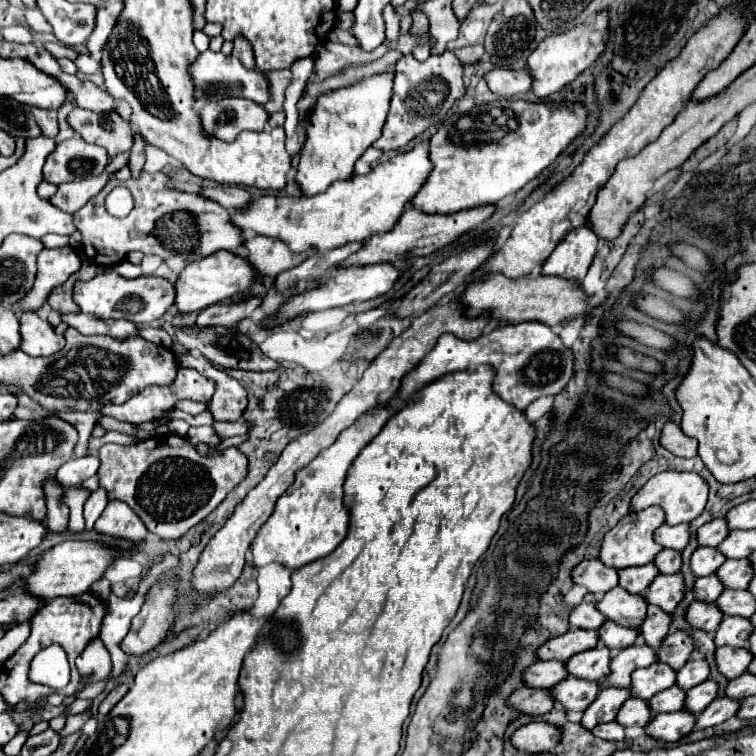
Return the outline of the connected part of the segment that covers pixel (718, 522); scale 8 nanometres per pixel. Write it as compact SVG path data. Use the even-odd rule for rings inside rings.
M713 519L709 523L705 523L699 531L697 531L697 539L699 545L707 545L707 547L717 547L717 543L721 543L725 537L729 535L729 525L725 519Z

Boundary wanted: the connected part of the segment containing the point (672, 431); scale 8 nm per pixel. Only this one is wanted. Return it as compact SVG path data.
M665 423L663 431L661 431L661 439L659 443L671 451L673 455L677 457L695 457L697 455L697 441L695 439L689 439L679 425L675 423Z

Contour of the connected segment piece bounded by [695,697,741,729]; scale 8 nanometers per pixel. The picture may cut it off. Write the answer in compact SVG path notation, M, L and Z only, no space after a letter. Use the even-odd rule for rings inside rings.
M719 697L697 717L695 729L707 729L707 727L719 725L719 723L727 721L729 717L737 715L739 709L741 709L741 701L729 699L729 697Z

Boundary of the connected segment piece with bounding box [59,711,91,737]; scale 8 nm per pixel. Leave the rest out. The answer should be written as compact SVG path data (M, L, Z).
M91 711L81 713L81 715L69 715L69 717L67 717L67 725L65 725L63 731L59 731L59 735L65 737L65 735L71 735L71 733L79 731L79 729L89 721L89 719L91 719Z

